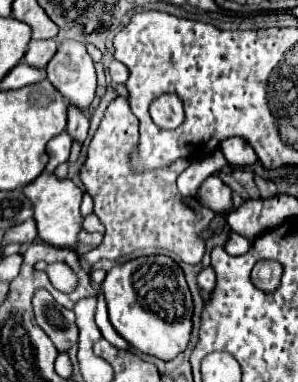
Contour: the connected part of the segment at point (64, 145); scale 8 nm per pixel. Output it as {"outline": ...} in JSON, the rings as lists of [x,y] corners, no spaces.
{"outline":[[[61,132],[55,136],[55,140],[49,140],[47,144],[47,154],[49,154],[49,164],[47,164],[47,172],[53,172],[53,168],[61,162],[69,160],[69,152],[71,152],[71,136],[69,132]]]}

